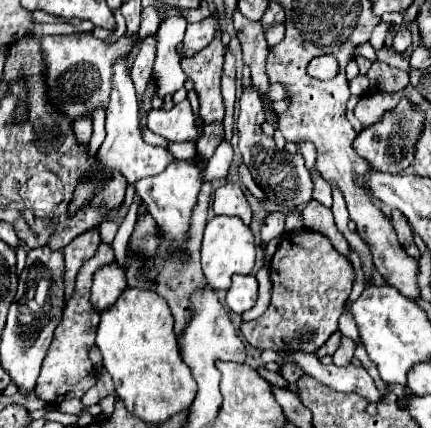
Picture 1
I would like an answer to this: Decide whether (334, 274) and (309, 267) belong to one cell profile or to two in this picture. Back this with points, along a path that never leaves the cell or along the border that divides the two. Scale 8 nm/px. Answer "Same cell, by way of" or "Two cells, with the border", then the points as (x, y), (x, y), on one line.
Same cell, by way of (322, 273)

